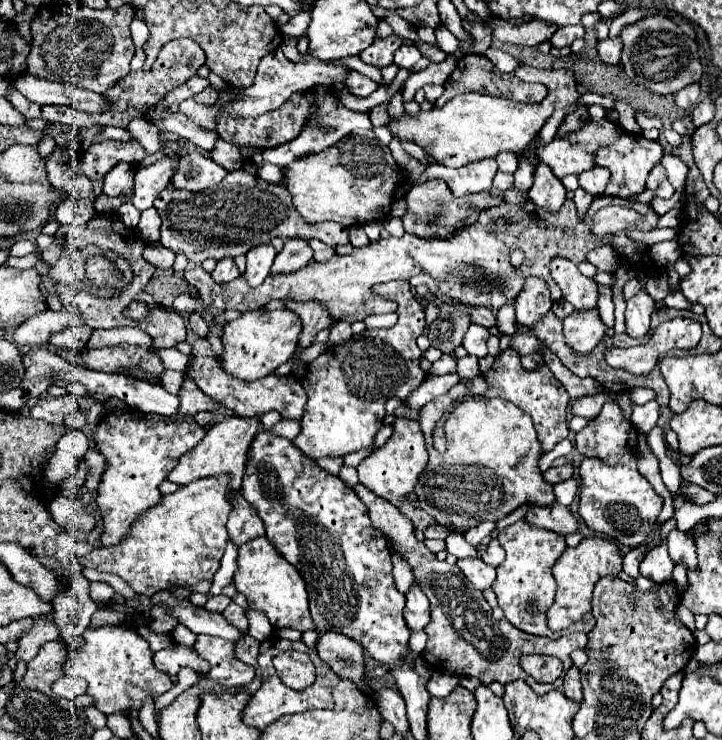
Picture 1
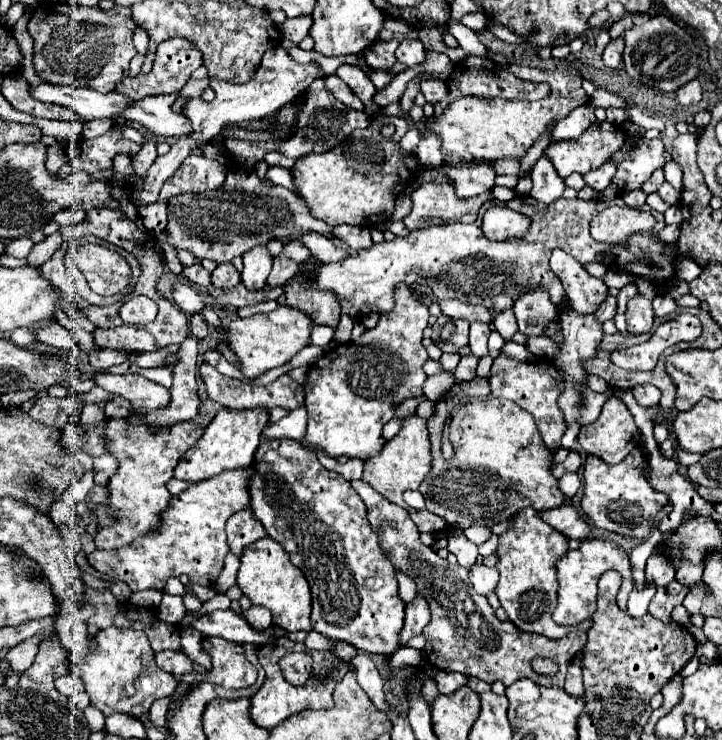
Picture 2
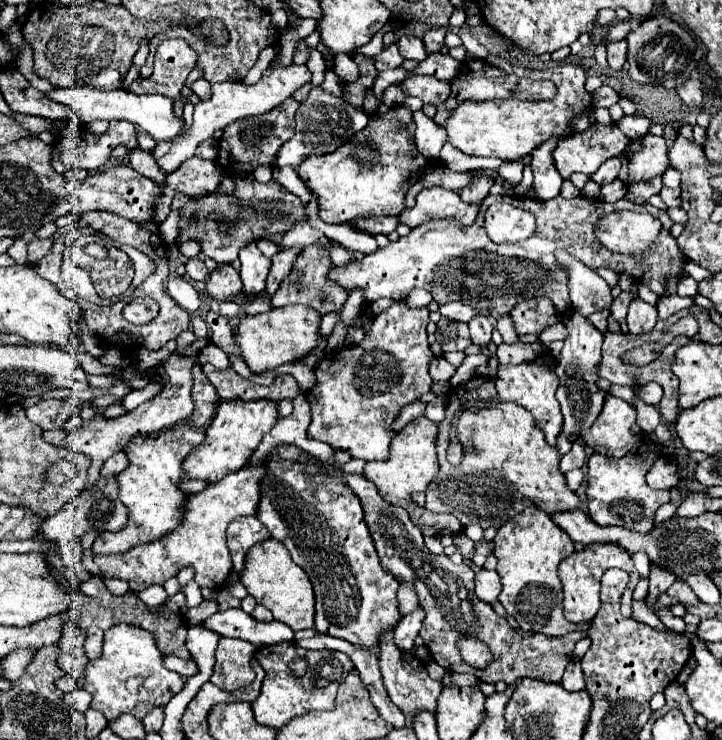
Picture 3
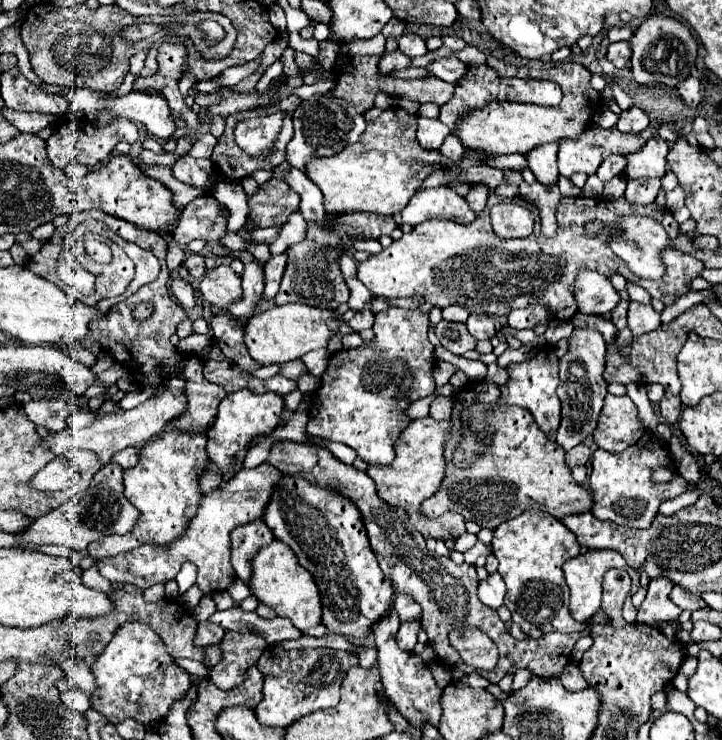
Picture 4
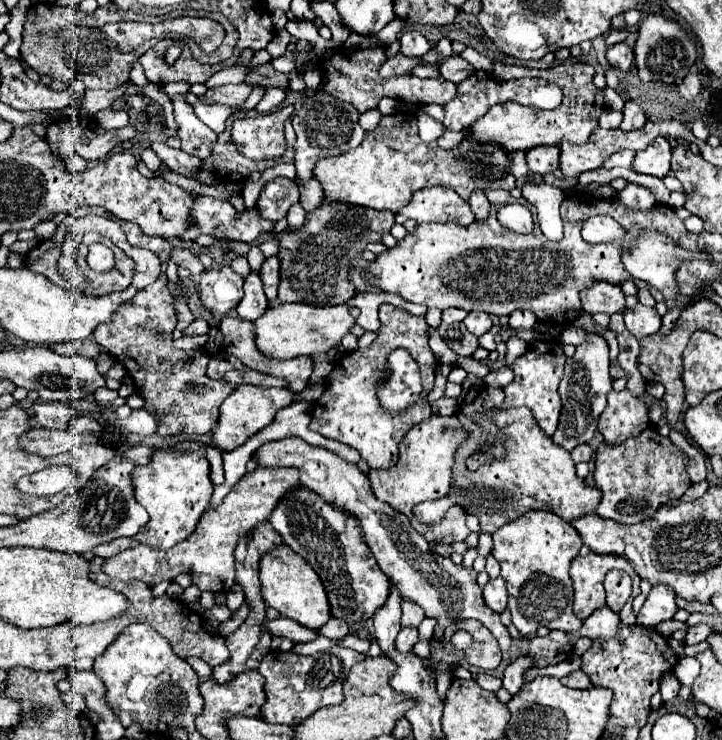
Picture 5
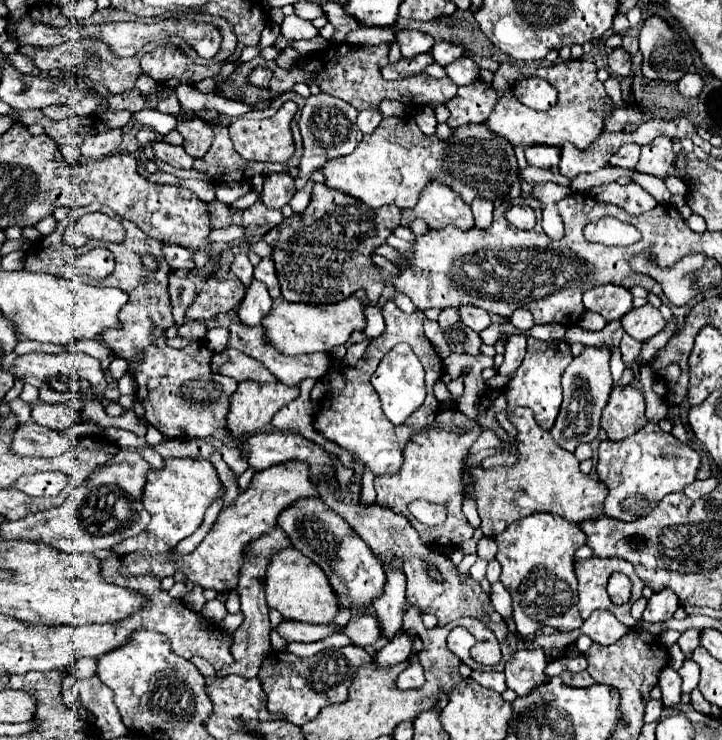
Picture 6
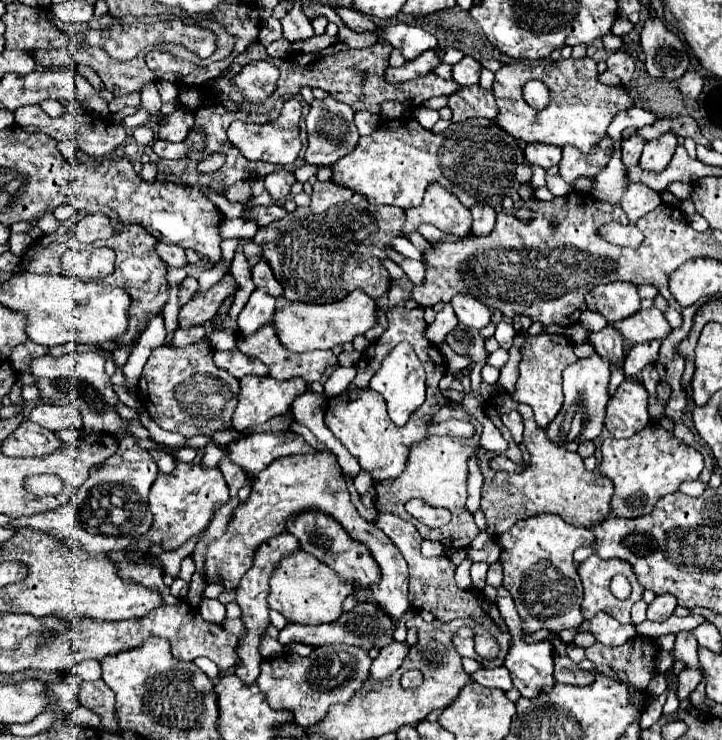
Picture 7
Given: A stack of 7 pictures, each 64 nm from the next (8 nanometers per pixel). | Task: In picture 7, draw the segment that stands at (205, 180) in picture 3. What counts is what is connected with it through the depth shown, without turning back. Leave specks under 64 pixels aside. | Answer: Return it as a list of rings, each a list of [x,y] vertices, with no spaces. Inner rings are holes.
[[[154,140],[154,142],[152,142],[152,150],[154,150],[154,154],[158,154],[160,158],[168,158],[168,160],[186,156],[186,144],[184,144],[184,142],[174,144],[174,142],[164,142],[164,140]]]

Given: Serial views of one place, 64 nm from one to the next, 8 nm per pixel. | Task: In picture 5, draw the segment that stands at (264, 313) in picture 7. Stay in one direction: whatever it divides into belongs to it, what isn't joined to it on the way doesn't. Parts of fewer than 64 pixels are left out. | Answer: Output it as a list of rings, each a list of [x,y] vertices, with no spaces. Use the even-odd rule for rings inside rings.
[[[252,272],[246,280],[244,280],[244,298],[242,302],[236,306],[236,312],[242,320],[248,322],[256,322],[264,312],[268,310],[268,298],[264,294],[262,288],[262,280],[256,272]]]

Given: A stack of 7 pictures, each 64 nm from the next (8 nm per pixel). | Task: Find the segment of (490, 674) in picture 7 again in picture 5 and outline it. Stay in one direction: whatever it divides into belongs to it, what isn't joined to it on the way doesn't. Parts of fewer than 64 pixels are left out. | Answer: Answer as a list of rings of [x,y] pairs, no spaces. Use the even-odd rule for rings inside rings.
[[[480,672],[480,674],[472,674],[472,678],[480,684],[480,688],[484,690],[492,690],[492,692],[498,692],[502,688],[502,678],[496,678],[496,676],[490,676],[486,672]]]

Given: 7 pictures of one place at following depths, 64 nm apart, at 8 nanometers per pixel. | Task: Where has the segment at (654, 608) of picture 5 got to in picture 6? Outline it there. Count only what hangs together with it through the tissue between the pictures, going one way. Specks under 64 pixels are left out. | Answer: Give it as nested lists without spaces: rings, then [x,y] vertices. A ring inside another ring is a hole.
[[[668,590],[656,592],[648,600],[648,606],[642,614],[642,620],[650,623],[664,622],[664,620],[672,618],[672,614],[676,612],[678,606],[680,606],[680,602],[678,602],[678,596],[674,592],[668,592]]]

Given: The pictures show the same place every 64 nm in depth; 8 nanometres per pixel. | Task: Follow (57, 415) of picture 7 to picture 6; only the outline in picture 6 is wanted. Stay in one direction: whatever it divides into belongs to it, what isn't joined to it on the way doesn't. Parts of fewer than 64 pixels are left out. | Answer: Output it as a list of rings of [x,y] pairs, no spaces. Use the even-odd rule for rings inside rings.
[[[36,404],[32,408],[32,420],[40,426],[64,432],[66,428],[76,424],[80,416],[66,404]]]

